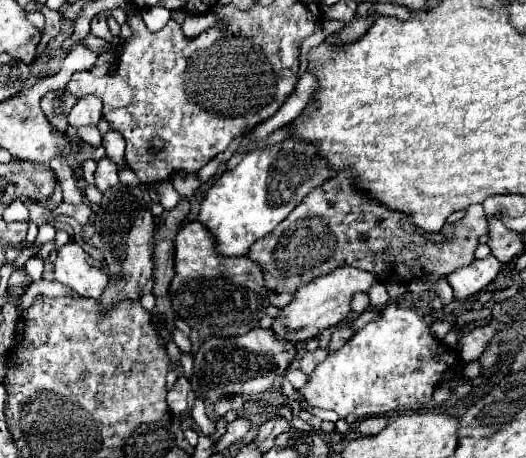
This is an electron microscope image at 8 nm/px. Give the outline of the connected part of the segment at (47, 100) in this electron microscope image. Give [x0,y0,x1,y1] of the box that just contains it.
[40,90,76,130]

